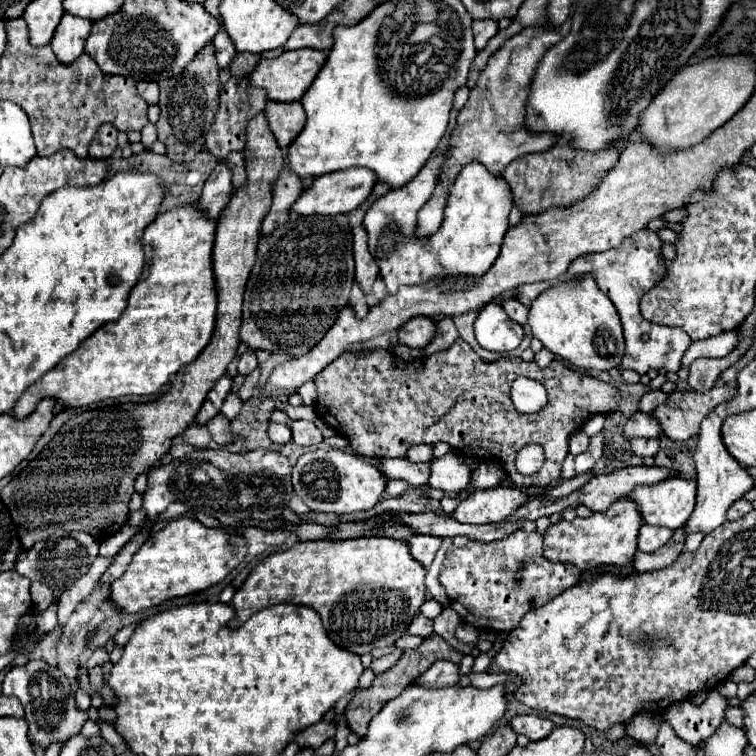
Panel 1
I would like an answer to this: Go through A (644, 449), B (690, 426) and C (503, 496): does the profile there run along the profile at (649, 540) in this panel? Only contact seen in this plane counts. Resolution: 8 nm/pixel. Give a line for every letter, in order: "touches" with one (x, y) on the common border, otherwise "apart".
A: apart
B: apart
C: apart

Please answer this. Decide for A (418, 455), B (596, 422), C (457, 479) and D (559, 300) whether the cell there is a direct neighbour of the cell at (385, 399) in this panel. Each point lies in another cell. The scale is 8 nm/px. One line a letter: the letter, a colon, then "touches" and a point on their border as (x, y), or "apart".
A: touches (415, 445)
B: touches (590, 416)
C: touches (458, 453)
D: touches (569, 364)

